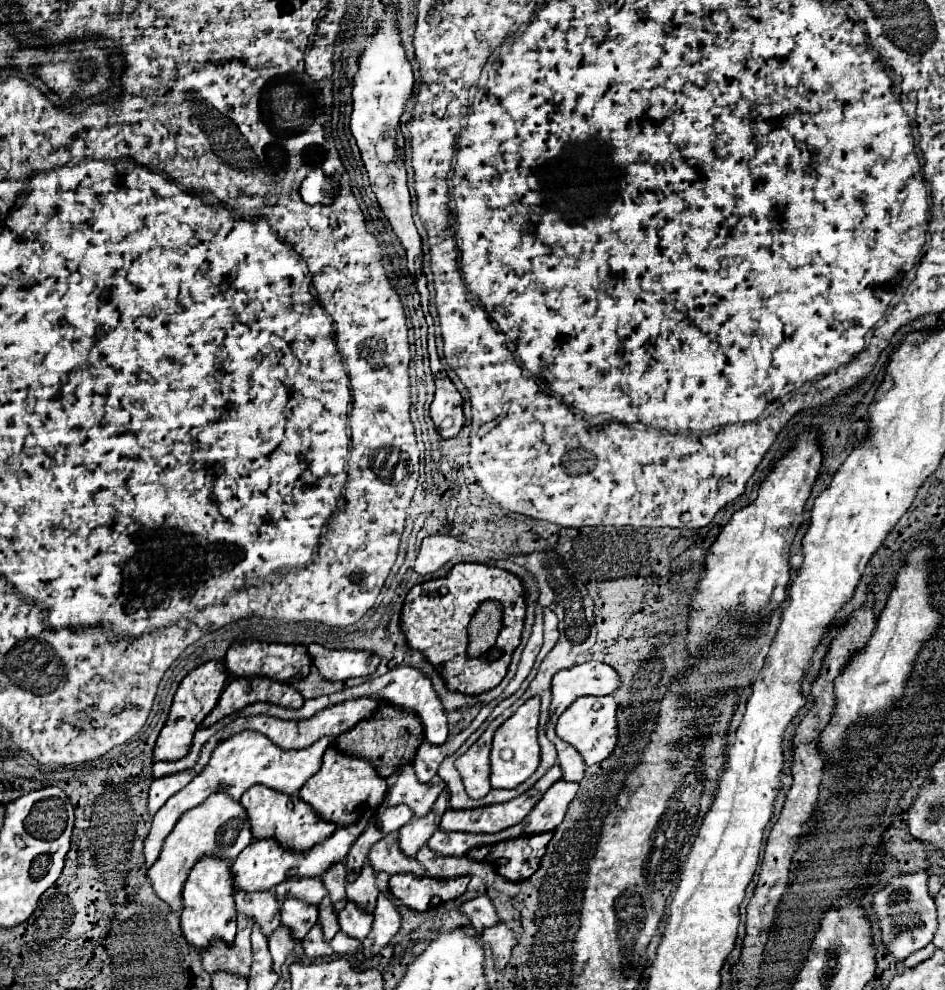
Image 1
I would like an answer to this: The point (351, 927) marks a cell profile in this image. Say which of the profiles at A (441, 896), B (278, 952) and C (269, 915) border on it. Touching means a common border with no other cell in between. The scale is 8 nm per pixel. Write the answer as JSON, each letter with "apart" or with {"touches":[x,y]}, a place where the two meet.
{"A":"apart","B":"apart","C":"apart"}

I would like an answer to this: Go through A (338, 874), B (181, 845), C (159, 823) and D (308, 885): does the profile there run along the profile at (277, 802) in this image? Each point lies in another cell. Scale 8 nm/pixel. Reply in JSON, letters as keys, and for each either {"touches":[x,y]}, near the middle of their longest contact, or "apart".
{"A":"apart","B":{"touches":[247,820]},"C":{"touches":[267,787]},"D":"apart"}

